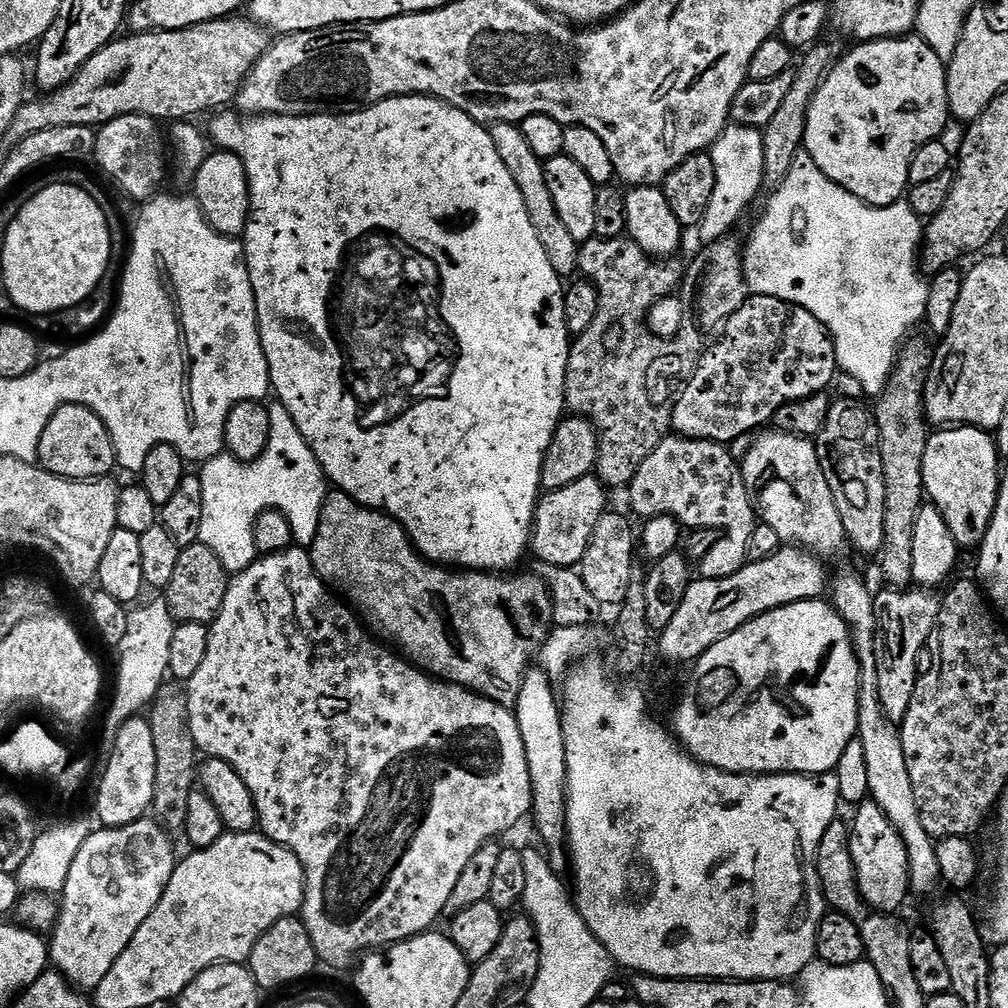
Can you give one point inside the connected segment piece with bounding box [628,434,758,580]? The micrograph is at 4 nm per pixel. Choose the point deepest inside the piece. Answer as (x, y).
(698, 482)

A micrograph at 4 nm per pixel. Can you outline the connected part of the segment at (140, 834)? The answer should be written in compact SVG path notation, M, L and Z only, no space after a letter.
M145 818L121 828L101 827L99 831L89 831L82 850L78 850L78 858L74 858L74 866L70 866L70 875L58 900L56 927L50 933L50 960L55 971L80 990L95 990L98 982L110 974L110 966L130 946L130 938L138 934L138 926L154 914L154 906L158 906L178 863L169 830L155 819Z

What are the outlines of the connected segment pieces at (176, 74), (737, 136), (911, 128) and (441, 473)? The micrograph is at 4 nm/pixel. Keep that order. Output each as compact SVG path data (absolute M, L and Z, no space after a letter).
M244 14L223 16L220 20L202 22L182 30L127 35L111 40L106 47L94 53L76 71L74 78L61 88L21 104L18 114L14 114L7 139L12 142L25 140L30 134L38 134L38 130L58 126L99 126L126 114L150 116L157 122L184 122L196 118L192 116L199 112L223 109L235 101L240 85L270 43L269 33Z
M729 123L724 133L716 139L710 151L716 181L714 182L714 198L710 198L710 210L706 210L706 218L701 222L698 235L701 241L711 242L727 236L733 231L732 223L744 212L744 207L759 194L764 183L764 155L762 154L763 131L759 128L747 128L741 124Z
M916 34L886 40L869 40L857 43L852 47L856 48L849 47L841 56L840 61L828 71L828 77L820 83L820 89L810 102L803 151L807 152L810 158L814 158L818 170L822 170L822 174L826 174L826 178L830 178L835 184L842 186L850 194L854 194L854 198L858 198L863 204L881 208L897 203L905 195L906 189L909 187L908 175L912 156L923 144L929 144L932 140L940 140L943 137L944 127L950 124L948 74L945 61L940 60L938 54L934 54L934 50L930 50L928 43L921 40Z
M392 96L389 100L369 104L367 108L349 110L339 114L257 116L241 114L236 110L220 110L212 118L212 125L206 128L211 143L217 149L233 152L242 162L242 166L246 166L250 210L244 227L242 243L244 257L250 270L250 286L256 295L257 324L260 327L262 350L265 351L266 362L269 363L271 391L274 396L276 394L275 399L278 403L286 406L286 410L290 410L290 418L294 418L294 426L298 426L298 430L302 430L302 438L306 438L310 450L314 450L314 458L318 458L325 477L357 504L362 504L365 508L374 508L377 512L387 512L388 515L393 516L412 539L416 551L433 564L455 566L460 570L475 570L489 574L504 574L515 569L512 567L524 555L529 555L532 519L536 516L536 505L542 495L540 487L542 462L546 450L554 438L556 428L566 416L564 391L566 390L568 355L572 346L564 309L565 281L554 270L554 266L550 266L550 258L546 258L546 250L542 250L542 242L538 242L538 234L534 234L530 214L526 214L526 202L522 202L522 193L518 191L514 177L510 175L510 170L506 170L506 162L502 162L502 158L498 155L491 131L474 118L467 116L462 110L455 108L453 104L448 104L445 100L438 100L435 96Z

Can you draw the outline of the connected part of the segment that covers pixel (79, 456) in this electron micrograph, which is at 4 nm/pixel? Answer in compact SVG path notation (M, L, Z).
M64 404L46 422L42 438L38 442L38 464L52 476L61 476L67 480L89 480L107 476L117 467L114 442L110 430L84 404Z

